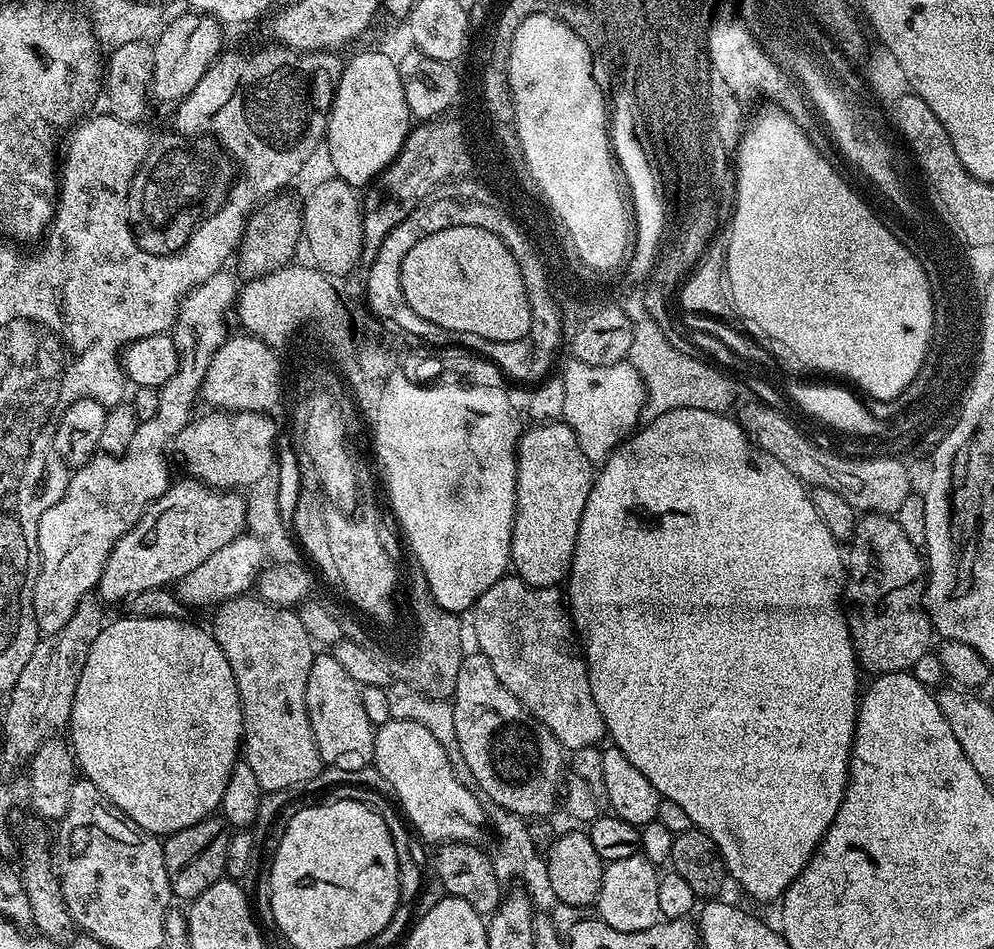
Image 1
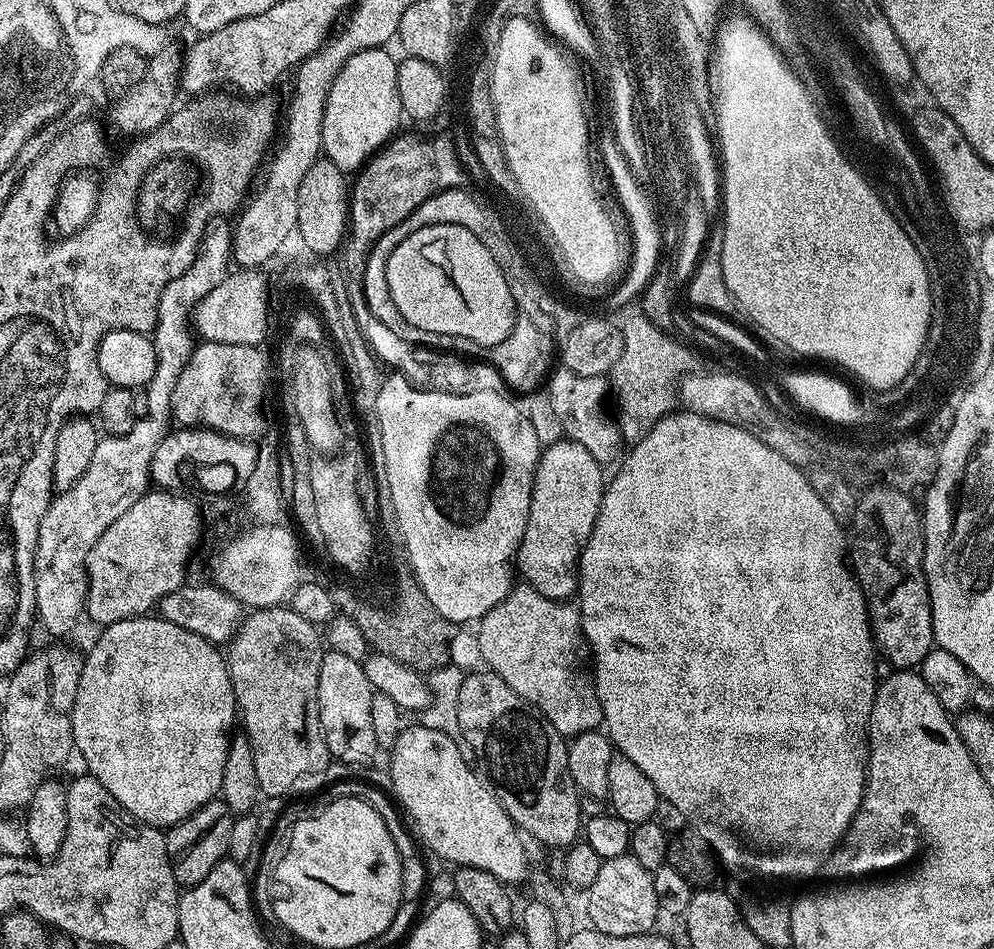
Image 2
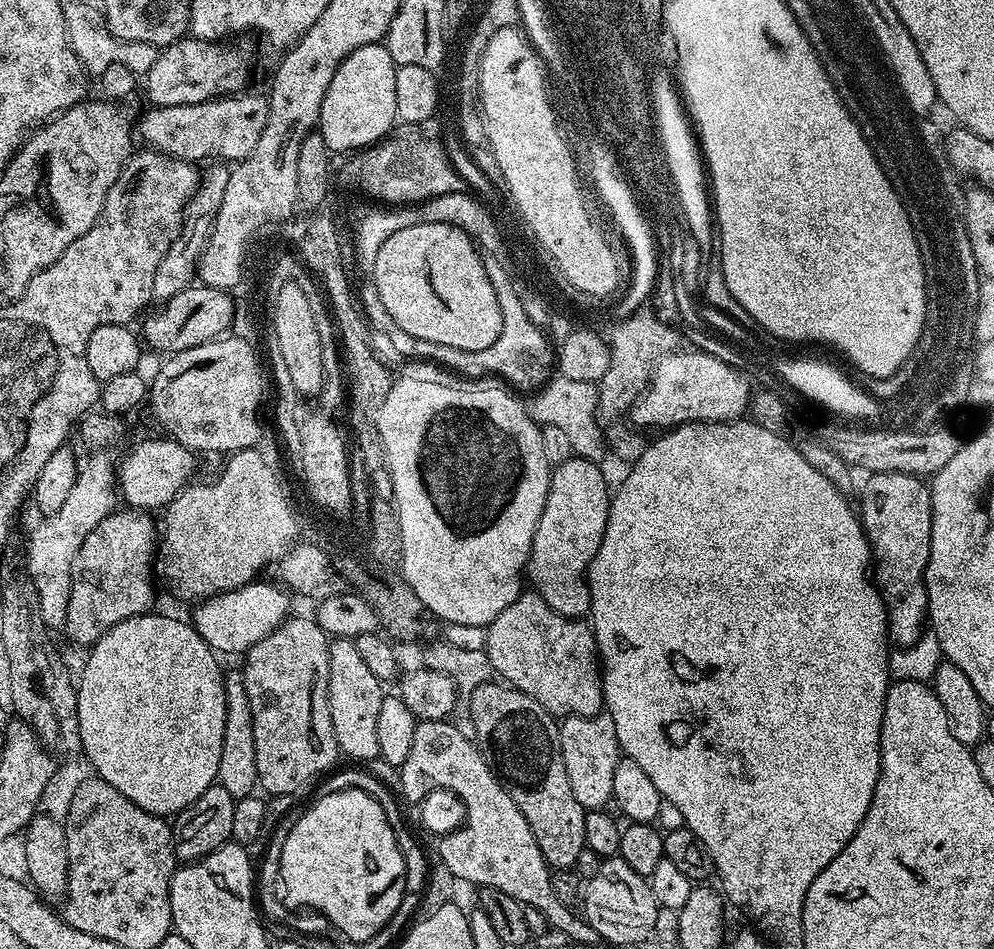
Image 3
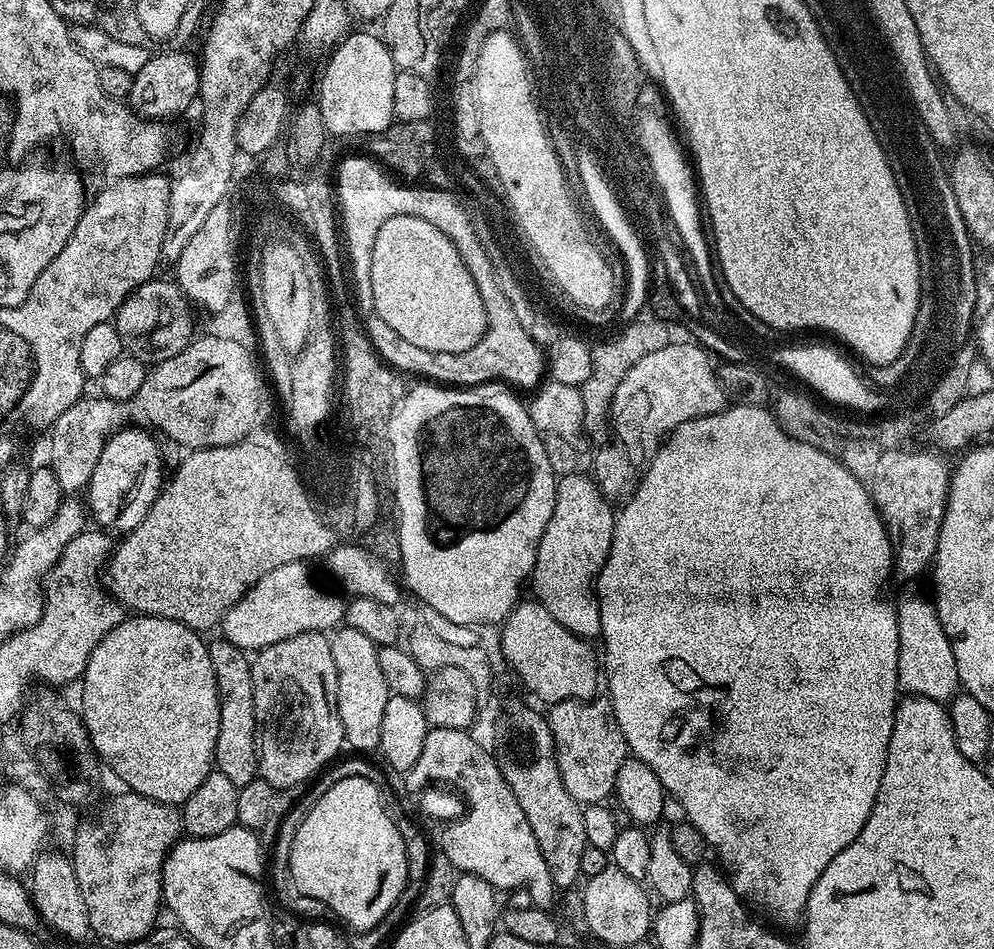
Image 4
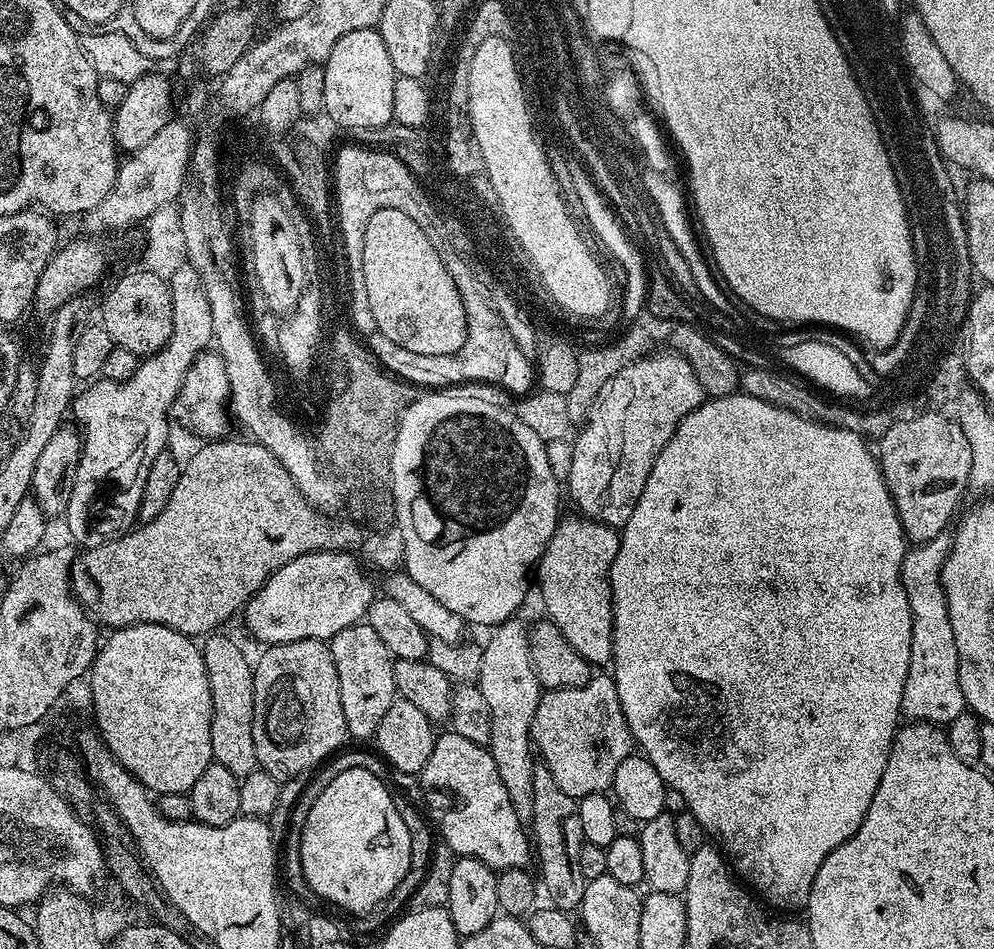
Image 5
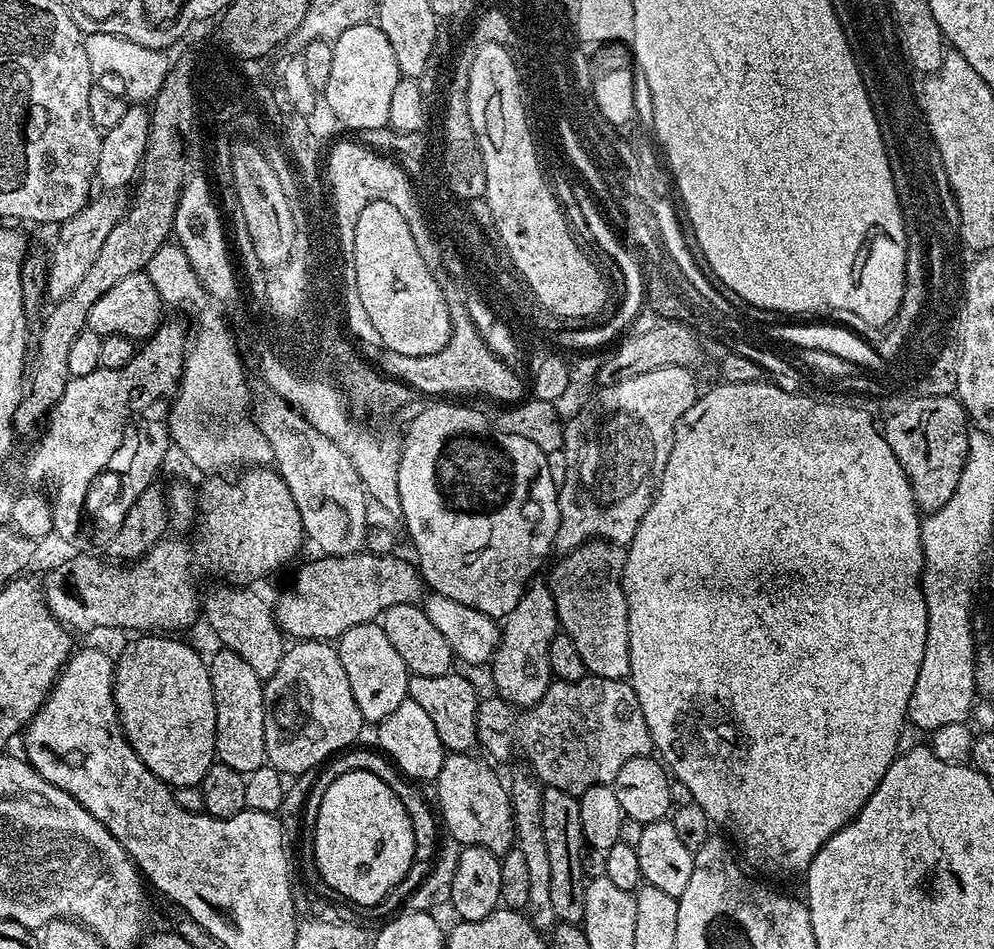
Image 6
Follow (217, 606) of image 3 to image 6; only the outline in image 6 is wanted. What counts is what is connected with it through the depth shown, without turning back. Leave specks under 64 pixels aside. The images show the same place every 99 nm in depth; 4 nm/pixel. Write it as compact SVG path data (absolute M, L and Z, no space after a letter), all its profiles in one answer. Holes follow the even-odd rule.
M367 550L355 552L352 556L321 555L320 560L312 560L300 568L296 576L296 589L284 592L280 601L275 601L274 611L276 624L285 637L301 640L339 641L340 635L350 626L371 624L383 617L384 611L390 606L419 603L426 592L426 585L415 563L396 558L397 555L376 555Z

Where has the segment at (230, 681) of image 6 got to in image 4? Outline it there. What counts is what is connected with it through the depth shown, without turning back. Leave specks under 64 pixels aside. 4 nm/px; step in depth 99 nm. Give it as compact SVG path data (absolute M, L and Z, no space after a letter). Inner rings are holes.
M217 638L207 641L210 666L214 666L214 678L218 686L220 713L218 714L218 742L216 743L215 771L226 774L236 788L258 776L258 737L254 714L254 682L252 660L243 648L234 646L229 640Z

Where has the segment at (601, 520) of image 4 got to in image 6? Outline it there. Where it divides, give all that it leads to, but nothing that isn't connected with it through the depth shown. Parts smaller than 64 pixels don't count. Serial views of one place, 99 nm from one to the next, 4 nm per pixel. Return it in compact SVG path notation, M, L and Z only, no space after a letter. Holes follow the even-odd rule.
M587 540L586 543L579 544L573 552L563 553L559 559L556 569L552 572L550 587L556 607L556 617L560 620L563 635L568 636L570 642L574 642L578 655L582 657L585 673L611 680L625 679L630 670L630 630L628 603L622 579L626 556L621 545L614 544L610 540Z

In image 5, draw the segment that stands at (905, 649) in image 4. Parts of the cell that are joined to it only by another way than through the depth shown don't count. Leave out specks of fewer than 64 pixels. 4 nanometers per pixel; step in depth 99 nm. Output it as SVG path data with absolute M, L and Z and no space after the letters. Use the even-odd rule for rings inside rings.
M945 534L926 542L909 547L900 567L900 577L910 598L912 611L912 641L910 642L910 670L906 674L906 690L902 694L901 713L909 721L922 724L949 726L966 712L962 686L958 682L958 645L954 642L954 629L950 626L950 610L944 593L944 583L940 580L940 568L946 562L948 551L952 549L951 535Z

